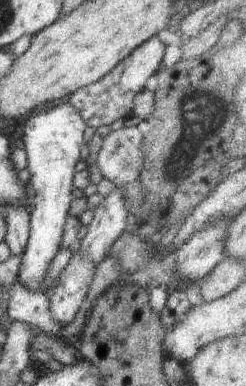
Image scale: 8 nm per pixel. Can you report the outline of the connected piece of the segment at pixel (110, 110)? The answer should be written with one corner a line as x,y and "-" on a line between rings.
152,36
134,48
123,60
120,60
110,73
100,81
84,86
74,91
68,97
68,103
73,105
87,126
95,127
110,125
114,121
128,118
132,115
133,99
138,91
144,89
146,80
157,73
164,55
165,45
158,36

